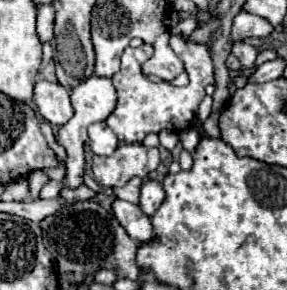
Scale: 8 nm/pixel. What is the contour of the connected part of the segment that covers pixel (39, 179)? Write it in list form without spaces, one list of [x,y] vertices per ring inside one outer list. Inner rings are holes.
[[[36,170],[36,172],[30,174],[30,194],[32,194],[32,198],[38,198],[38,192],[40,192],[40,188],[42,188],[46,182],[50,182],[50,178],[48,178],[46,172]]]

